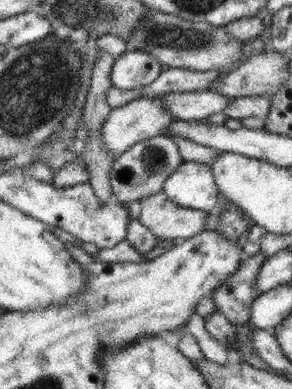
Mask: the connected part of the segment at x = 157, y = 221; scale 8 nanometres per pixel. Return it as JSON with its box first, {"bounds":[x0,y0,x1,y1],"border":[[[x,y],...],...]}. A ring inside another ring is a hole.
{"bounds":[139,191,208,242],"border":[[[159,191],[150,197],[139,199],[142,207],[139,221],[158,239],[179,242],[195,237],[206,230],[208,211],[180,207]]]}

